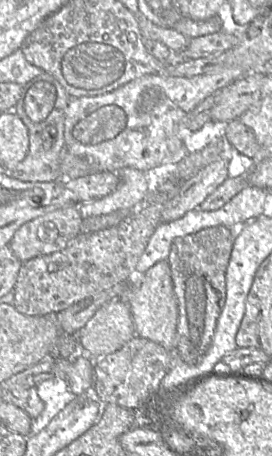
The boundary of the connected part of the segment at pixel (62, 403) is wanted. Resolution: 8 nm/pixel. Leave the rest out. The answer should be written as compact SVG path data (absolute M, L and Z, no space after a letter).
M59 377L41 382L36 389L44 403L44 408L36 419L32 419L32 433L39 432L46 427L55 415L76 398L67 383Z

